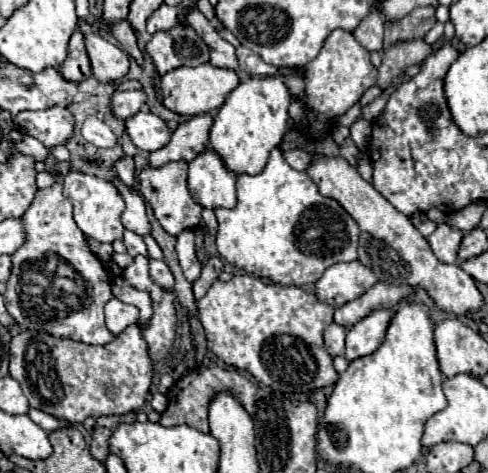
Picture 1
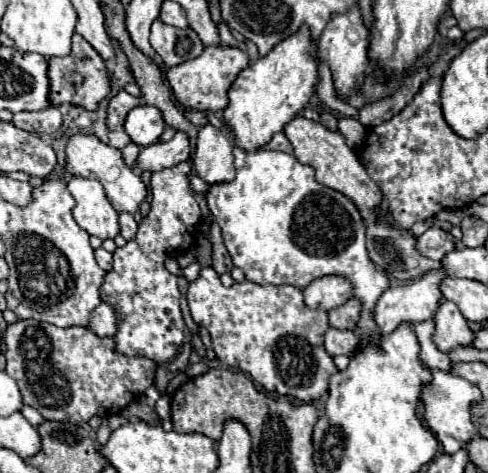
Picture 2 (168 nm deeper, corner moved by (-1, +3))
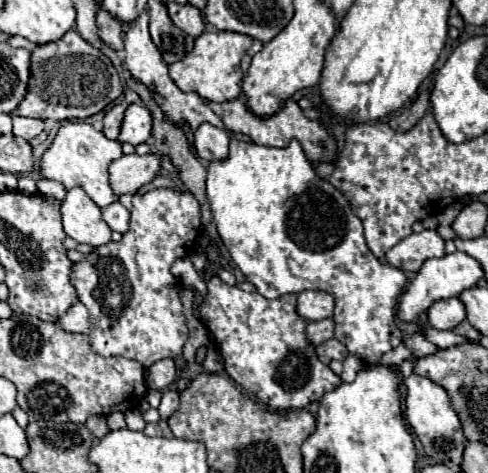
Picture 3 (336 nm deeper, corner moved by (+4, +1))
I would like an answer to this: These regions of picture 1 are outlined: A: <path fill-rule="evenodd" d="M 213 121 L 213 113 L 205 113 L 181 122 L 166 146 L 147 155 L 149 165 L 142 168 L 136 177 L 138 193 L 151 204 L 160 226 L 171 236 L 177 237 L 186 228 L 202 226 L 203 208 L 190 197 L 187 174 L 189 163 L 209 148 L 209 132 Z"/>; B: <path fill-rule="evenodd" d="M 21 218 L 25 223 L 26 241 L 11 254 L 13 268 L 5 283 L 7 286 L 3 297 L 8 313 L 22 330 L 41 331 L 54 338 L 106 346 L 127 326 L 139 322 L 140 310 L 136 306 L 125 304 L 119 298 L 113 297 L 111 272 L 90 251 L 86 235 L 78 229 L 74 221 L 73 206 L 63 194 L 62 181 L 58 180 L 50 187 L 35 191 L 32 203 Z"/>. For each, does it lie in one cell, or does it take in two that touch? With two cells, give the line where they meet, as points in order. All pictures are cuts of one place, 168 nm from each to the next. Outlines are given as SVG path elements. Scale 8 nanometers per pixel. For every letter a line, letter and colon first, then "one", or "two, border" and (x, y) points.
A: two, border (188, 163), (184, 159), (180, 159), (167, 161), (159, 166), (149, 165)
B: two, border (113, 297), (105, 304), (103, 312), (105, 325), (116, 334)

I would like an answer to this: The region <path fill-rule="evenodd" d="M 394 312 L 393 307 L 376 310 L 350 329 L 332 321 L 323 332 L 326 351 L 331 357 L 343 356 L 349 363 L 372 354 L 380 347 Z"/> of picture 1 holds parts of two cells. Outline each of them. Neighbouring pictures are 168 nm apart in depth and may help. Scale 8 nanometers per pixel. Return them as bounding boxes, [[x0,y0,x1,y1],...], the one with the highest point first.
[[343,307,394,363],[323,321,348,357]]

